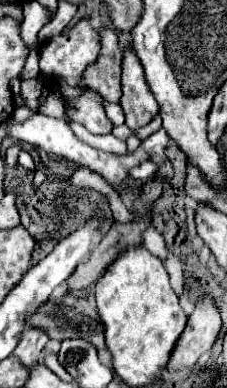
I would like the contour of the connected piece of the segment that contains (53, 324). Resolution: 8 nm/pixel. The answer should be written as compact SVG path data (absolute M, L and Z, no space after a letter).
M62 295L58 299L48 299L42 307L38 307L38 311L34 315L30 315L26 319L26 323L30 327L38 327L42 331L48 333L50 339L56 339L56 341L64 341L64 339L86 339L88 343L92 343L98 351L106 349L104 345L104 327L102 327L102 321L100 321L100 315L96 309L92 309L88 305L86 299L80 299L80 297L72 297L72 295Z

